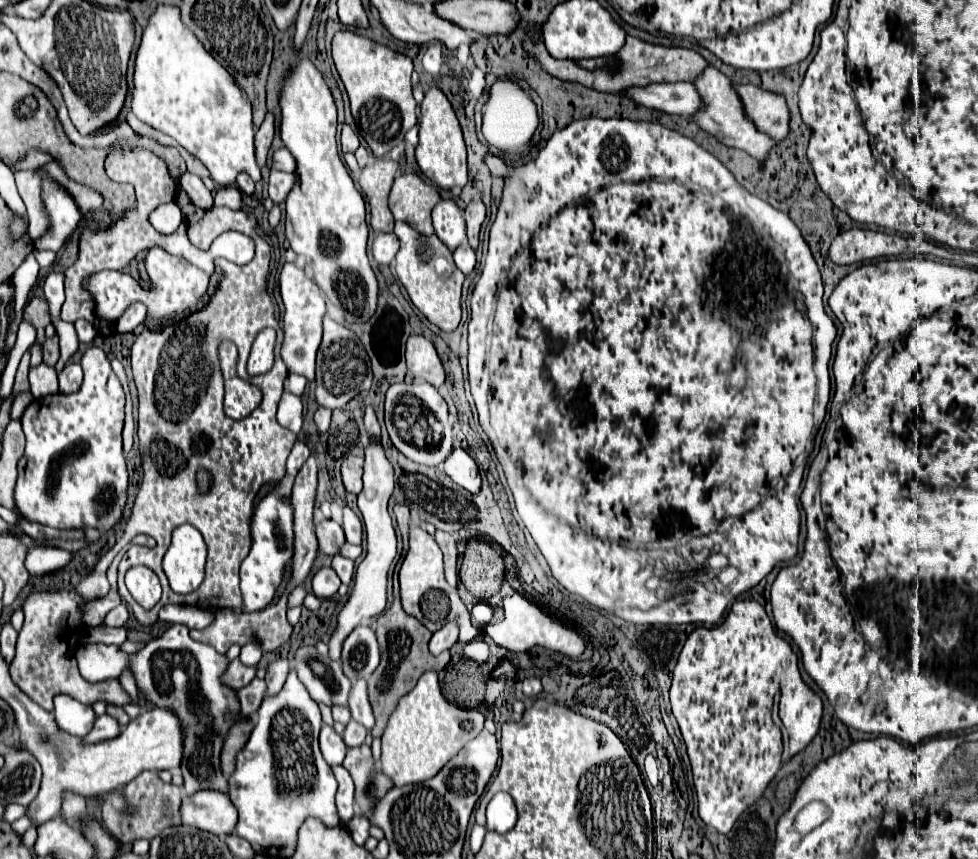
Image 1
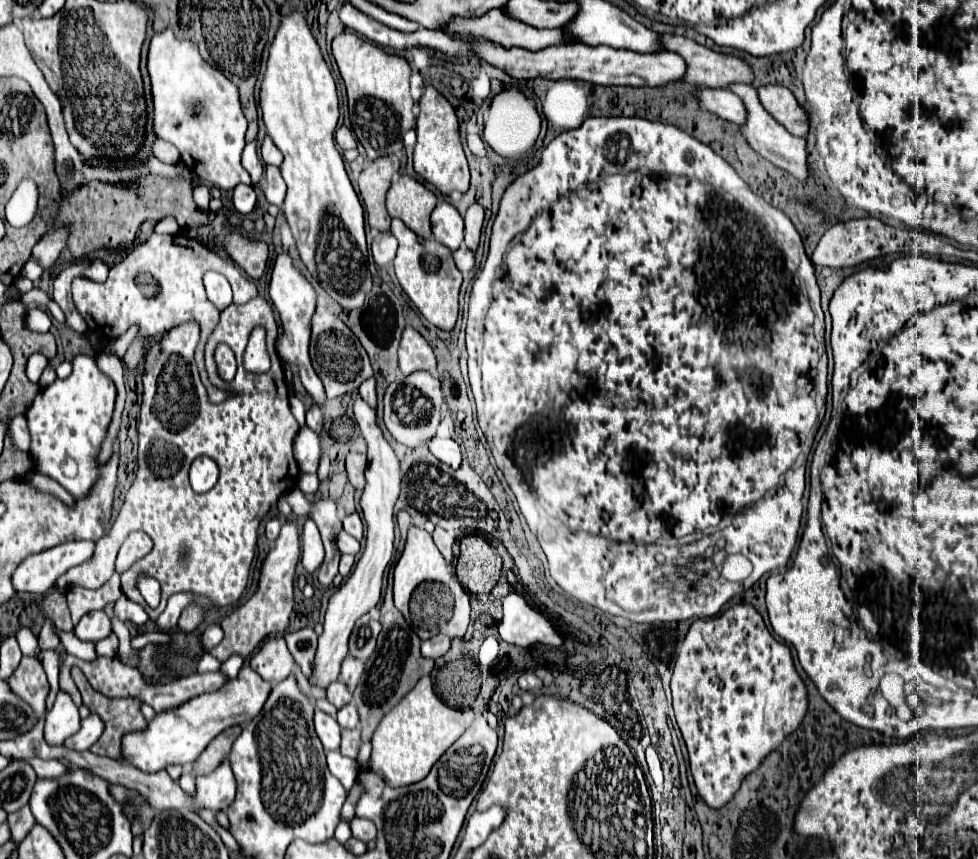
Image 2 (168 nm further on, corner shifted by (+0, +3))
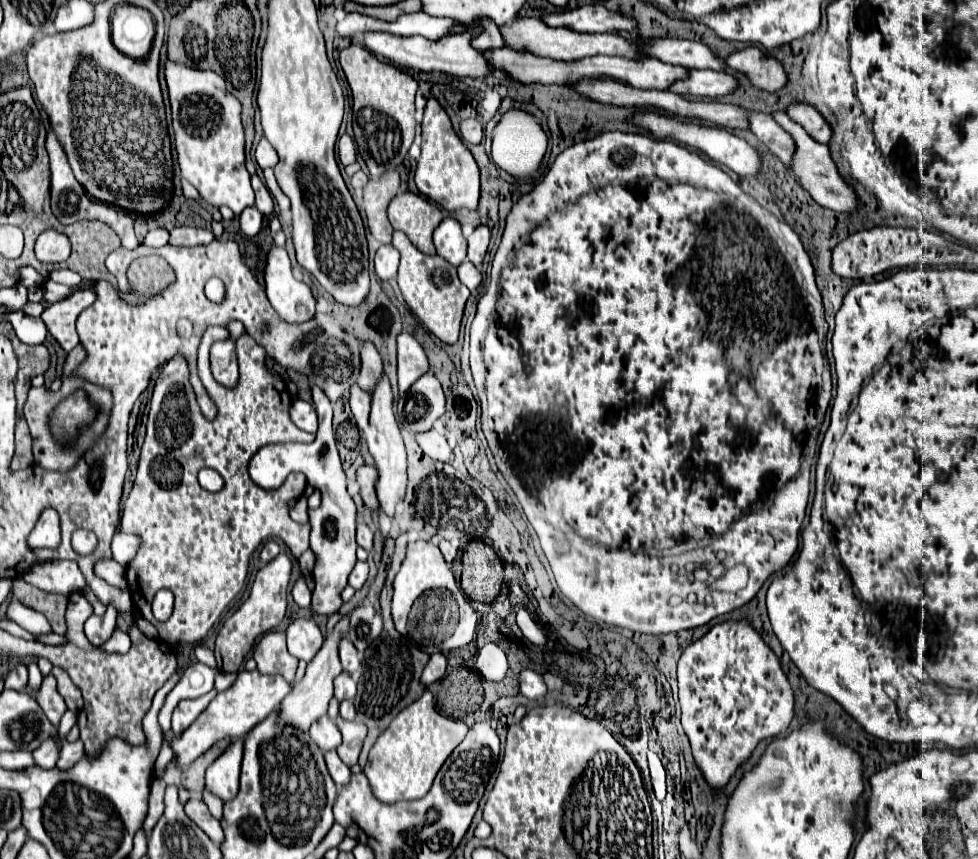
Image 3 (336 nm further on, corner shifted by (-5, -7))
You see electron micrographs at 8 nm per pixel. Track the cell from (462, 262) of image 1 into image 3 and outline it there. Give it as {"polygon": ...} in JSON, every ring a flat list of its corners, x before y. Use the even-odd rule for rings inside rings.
{"polygon":[[463,261,459,265,459,279,473,291,481,283,481,273,479,273,479,269,471,261]]}

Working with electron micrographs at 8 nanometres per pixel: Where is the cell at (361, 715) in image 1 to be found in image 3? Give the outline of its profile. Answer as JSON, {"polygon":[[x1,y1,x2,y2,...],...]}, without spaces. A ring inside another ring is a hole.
{"polygon":[[347,637,341,639,341,643,339,643,339,659,341,659,341,665,347,673,353,673,361,667,361,661,357,657,357,649]]}

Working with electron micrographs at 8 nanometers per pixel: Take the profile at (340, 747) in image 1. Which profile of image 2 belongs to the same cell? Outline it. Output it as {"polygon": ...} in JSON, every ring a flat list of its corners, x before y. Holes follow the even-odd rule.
{"polygon":[[316,709,314,713,314,727,316,727,316,733,324,745,326,751,338,751,340,749,340,725,334,717,322,713,320,709]]}

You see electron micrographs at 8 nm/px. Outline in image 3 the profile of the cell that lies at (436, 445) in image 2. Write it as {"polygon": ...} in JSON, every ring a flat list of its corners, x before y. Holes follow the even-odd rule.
{"polygon":[[429,429,425,433,415,433,415,439,417,439,419,447,423,449,423,453,435,461,449,461,449,457,453,455,445,437,441,437,435,429]]}

